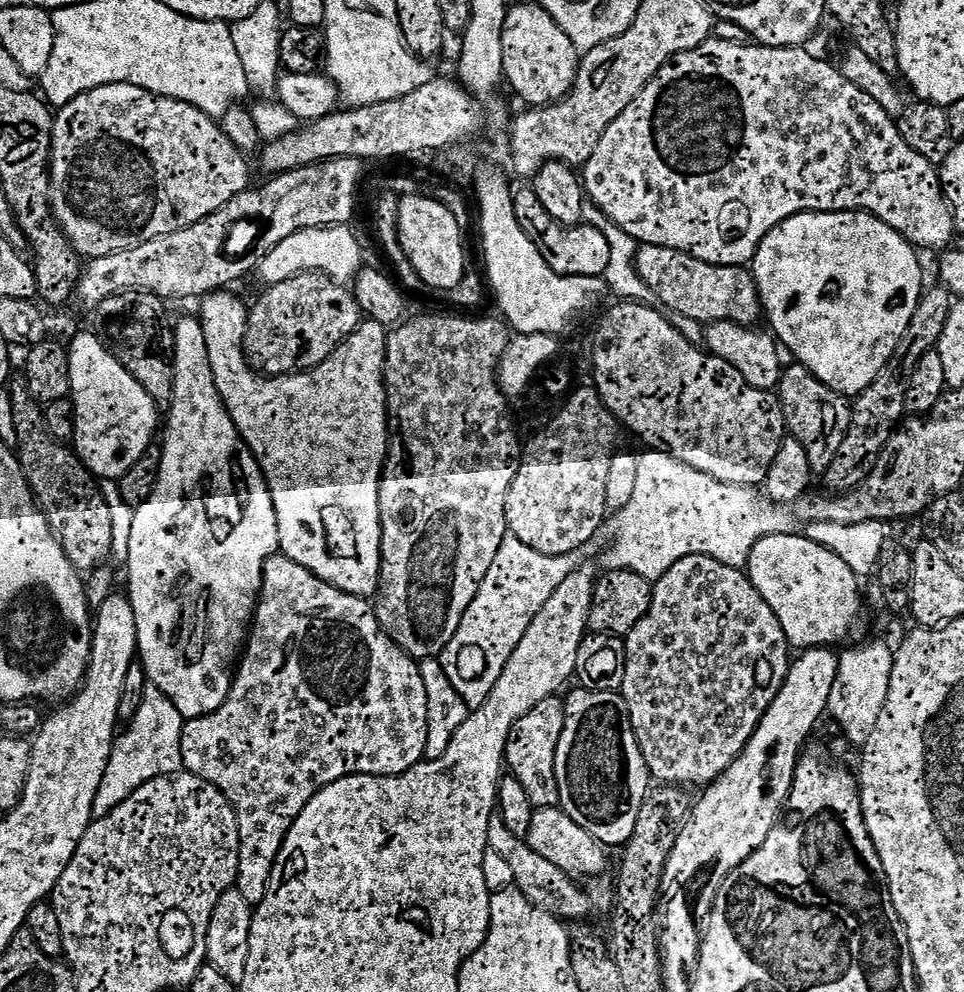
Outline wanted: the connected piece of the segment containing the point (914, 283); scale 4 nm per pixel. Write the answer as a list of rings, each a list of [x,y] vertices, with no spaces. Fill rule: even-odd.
[[[859,210],[854,212],[803,212],[786,218],[781,224],[776,224],[768,231],[766,238],[762,238],[762,242],[756,248],[754,258],[750,261],[750,271],[752,277],[756,279],[756,289],[760,291],[762,316],[765,321],[768,319],[769,326],[767,327],[771,335],[783,347],[785,344],[796,355],[795,363],[810,370],[810,374],[814,374],[818,382],[822,382],[830,390],[839,392],[845,398],[855,398],[881,379],[880,371],[883,370],[887,360],[889,363],[890,353],[897,347],[898,329],[901,327],[902,318],[907,317],[913,311],[916,301],[922,295],[920,260],[916,255],[918,255],[917,249],[909,244],[905,236],[899,236],[890,226],[886,226],[886,222],[882,222],[876,216],[871,216],[869,212]]]

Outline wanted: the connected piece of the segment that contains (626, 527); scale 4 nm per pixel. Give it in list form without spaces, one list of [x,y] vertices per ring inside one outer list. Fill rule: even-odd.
[[[643,450],[637,456],[620,456],[616,460],[616,476],[620,479],[620,500],[624,505],[620,508],[620,521],[616,524],[616,533],[612,536],[608,548],[604,548],[596,556],[596,564],[604,572],[613,572],[627,568],[629,572],[638,574],[652,582],[657,579],[659,573],[664,572],[674,562],[678,562],[687,556],[709,556],[718,562],[722,562],[731,568],[747,569],[748,559],[754,550],[754,546],[762,538],[767,536],[777,536],[778,534],[797,535],[801,531],[802,525],[787,507],[774,504],[767,496],[763,495],[761,489],[756,486],[746,484],[731,484],[730,482],[718,482],[718,478],[710,478],[710,474],[702,474],[702,470],[694,470],[694,466],[686,466],[684,462],[678,462],[676,458],[665,452],[655,450]]]

